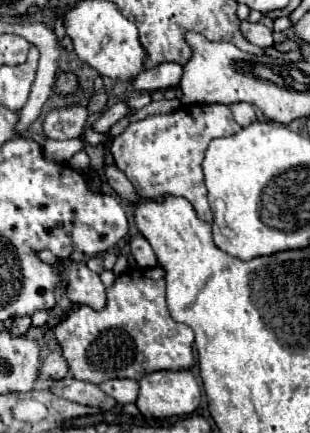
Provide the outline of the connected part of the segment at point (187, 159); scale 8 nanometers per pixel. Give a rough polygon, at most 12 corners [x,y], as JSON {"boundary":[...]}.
{"boundary":[[227,105],[133,121],[115,165],[149,201],[185,197],[213,221],[211,139],[237,133]]}

